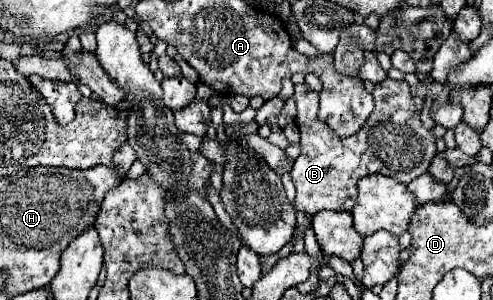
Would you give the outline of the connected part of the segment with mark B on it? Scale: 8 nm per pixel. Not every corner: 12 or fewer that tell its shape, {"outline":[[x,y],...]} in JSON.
{"outline":[[404,80],[376,84],[364,128],[338,138],[294,86],[302,152],[292,206],[352,210],[358,180],[428,170],[436,136]]}

